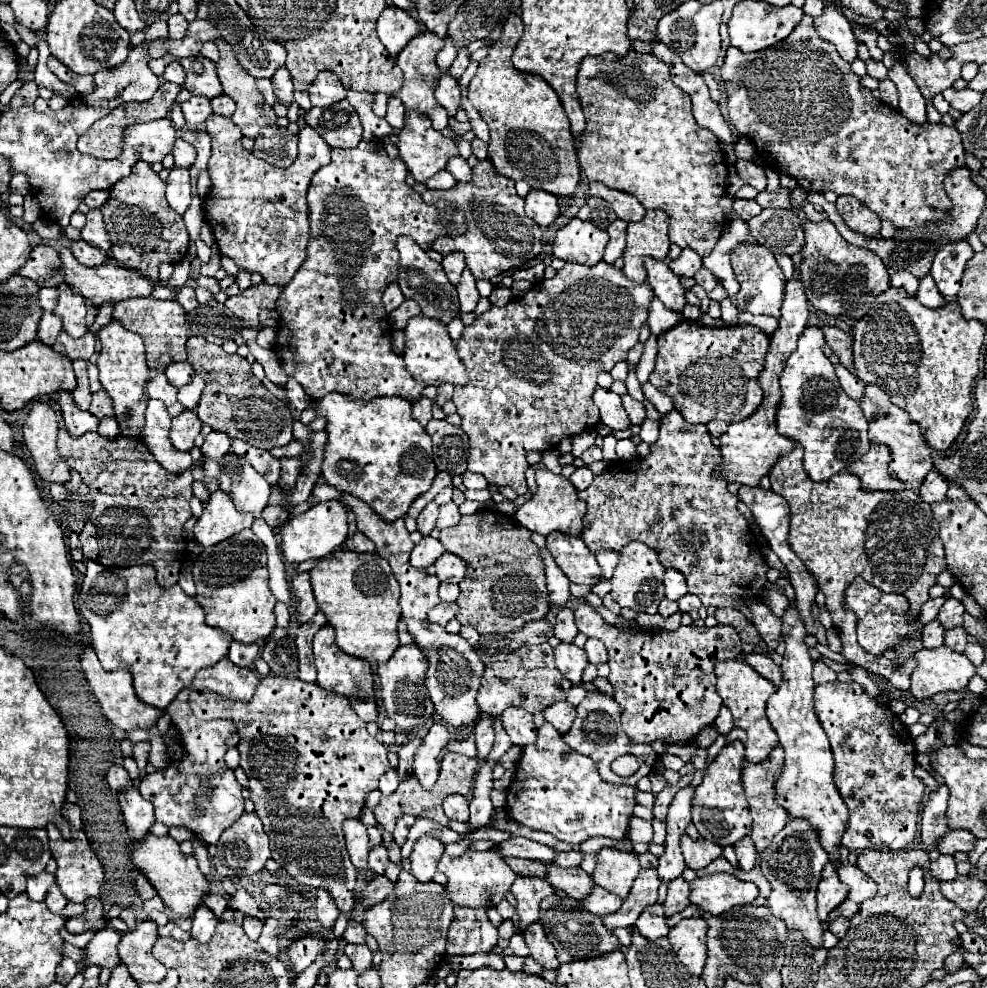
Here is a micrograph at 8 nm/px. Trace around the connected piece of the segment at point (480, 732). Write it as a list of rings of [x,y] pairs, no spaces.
[[[481,713],[481,719],[475,723],[475,743],[477,743],[477,755],[479,759],[485,759],[491,751],[491,745],[493,745],[493,737],[495,737],[495,731],[493,731],[493,717],[487,715],[487,713]]]

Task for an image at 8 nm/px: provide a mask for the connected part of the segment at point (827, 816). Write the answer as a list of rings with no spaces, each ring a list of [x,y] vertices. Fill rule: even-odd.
[[[789,607],[783,617],[783,631],[785,639],[785,655],[781,663],[783,681],[781,687],[769,697],[767,701],[767,717],[771,727],[775,729],[779,737],[779,745],[785,751],[785,761],[779,777],[775,777],[775,789],[777,789],[777,805],[787,809],[791,819],[805,819],[809,821],[817,837],[821,841],[821,847],[829,853],[829,861],[837,865],[839,861],[839,847],[841,837],[847,829],[847,809],[845,803],[833,785],[833,753],[829,747],[829,739],[825,737],[825,731],[821,729],[821,723],[813,711],[813,661],[809,657],[809,647],[805,645],[805,627],[799,619],[799,613],[795,607]]]

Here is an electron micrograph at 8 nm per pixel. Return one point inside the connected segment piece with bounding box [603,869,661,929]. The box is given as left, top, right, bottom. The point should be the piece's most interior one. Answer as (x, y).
(643, 893)

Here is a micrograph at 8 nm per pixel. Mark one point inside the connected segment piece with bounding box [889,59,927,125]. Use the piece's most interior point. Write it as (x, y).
(911, 103)

